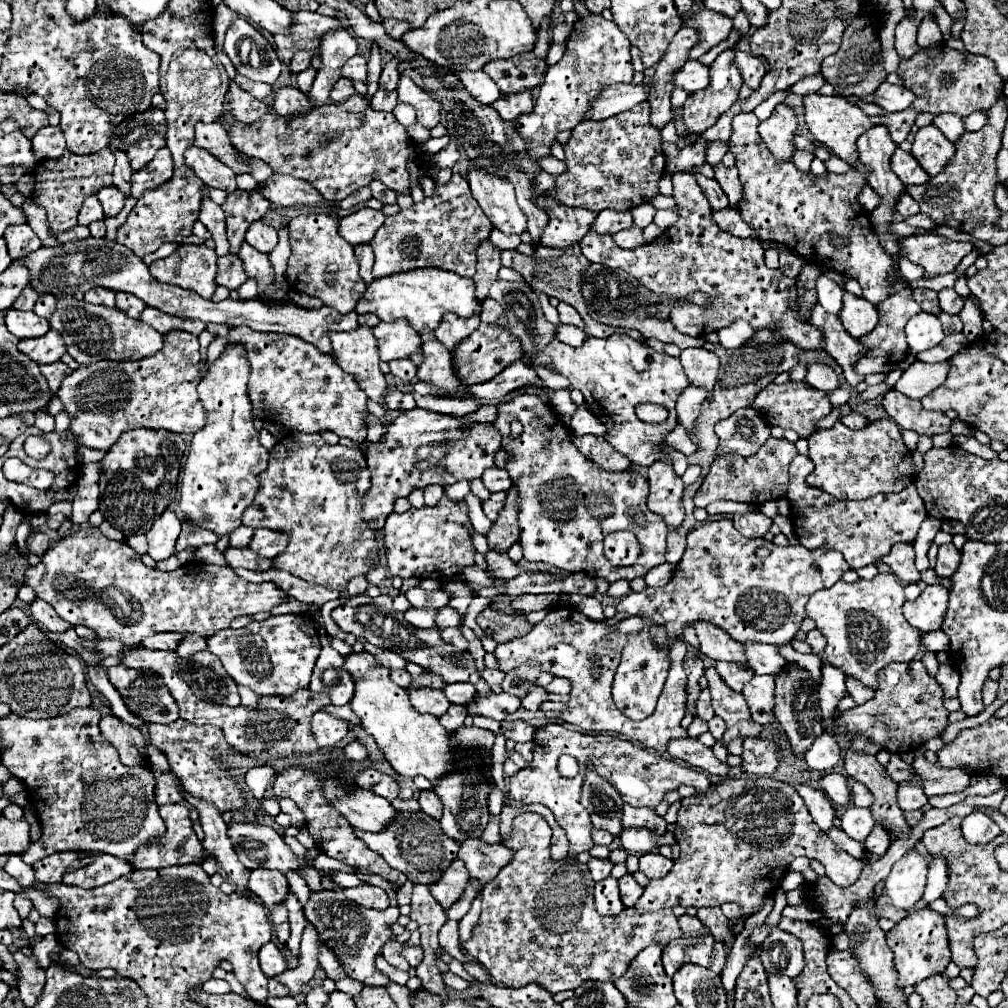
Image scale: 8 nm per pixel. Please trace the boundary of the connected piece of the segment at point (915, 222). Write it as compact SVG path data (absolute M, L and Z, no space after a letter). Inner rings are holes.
M916 214L916 216L910 216L910 218L906 218L904 222L912 224L912 226L918 226L918 228L924 228L924 230L934 230L934 228L936 228L936 226L932 224L932 220L930 220L930 218L926 218L924 214Z

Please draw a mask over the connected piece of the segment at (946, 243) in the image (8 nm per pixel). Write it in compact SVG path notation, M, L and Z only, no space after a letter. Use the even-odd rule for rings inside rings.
M934 232L922 236L908 236L900 242L900 254L908 256L910 262L922 266L928 278L938 274L954 272L960 260L972 252L972 242L954 242Z

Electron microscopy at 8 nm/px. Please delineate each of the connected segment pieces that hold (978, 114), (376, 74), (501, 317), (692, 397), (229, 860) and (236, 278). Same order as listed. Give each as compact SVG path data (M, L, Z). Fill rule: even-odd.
M976 111L974 114L962 118L962 122L964 122L966 130L980 130L984 126L984 122L986 122L986 112Z
M376 42L372 44L370 55L368 60L368 77L366 80L368 92L366 92L366 96L364 96L368 102L370 102L370 98L374 96L374 92L379 89L379 78L382 72L382 58L379 52L379 46Z
M486 298L486 300L482 302L480 318L482 318L482 322L492 322L492 324L498 324L498 326L502 326L502 328L506 328L506 324L508 324L504 308L502 308L498 302L494 302L492 298Z
M690 386L680 394L676 412L678 412L678 422L686 428L688 434L692 434L696 430L696 418L700 414L700 406L706 398L708 398L706 390L698 388L698 386Z
M184 790L184 798L190 806L194 806L198 810L200 824L202 824L204 834L206 834L202 846L212 856L216 856L218 864L228 874L230 882L234 882L238 888L246 888L250 870L244 868L244 864L238 860L238 856L230 844L230 838L226 834L228 824L222 820L222 812L218 808L214 808L214 804L210 804L208 800L198 800L198 798L190 796L186 790Z
M226 254L218 258L218 274L216 284L226 286L228 290L236 290L240 284L246 282L246 272L242 268L242 262L234 254Z

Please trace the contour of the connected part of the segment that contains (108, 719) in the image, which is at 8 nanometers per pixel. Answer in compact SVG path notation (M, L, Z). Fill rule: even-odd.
M114 714L102 716L98 726L100 726L100 732L104 734L104 738L118 750L122 764L126 764L126 766L146 764L146 754L142 752L146 746L146 740L138 728L122 722Z

